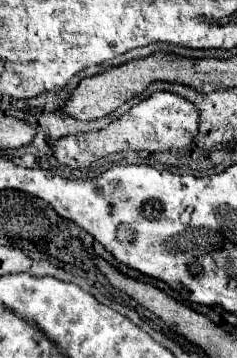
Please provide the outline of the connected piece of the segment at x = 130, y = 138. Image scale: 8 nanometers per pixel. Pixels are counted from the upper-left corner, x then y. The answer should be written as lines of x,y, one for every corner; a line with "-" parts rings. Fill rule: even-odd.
155,92
147,100
133,106
125,116
113,120
111,126
103,130
59,138
53,146
53,156
69,168
89,168
95,160
123,150
145,150
145,152
171,150
171,148
181,150
189,146
197,134
197,116
199,116
197,108
185,98
171,92

